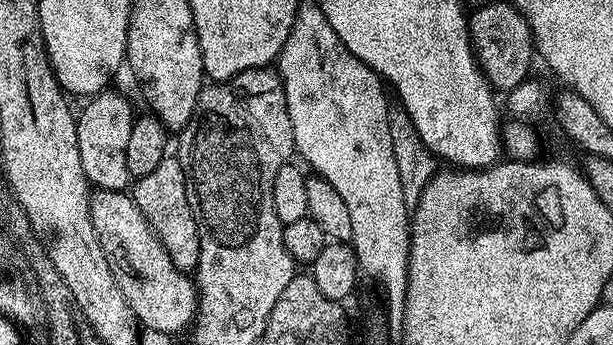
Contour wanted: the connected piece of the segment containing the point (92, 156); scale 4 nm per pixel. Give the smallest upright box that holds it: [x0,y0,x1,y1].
[76,91,134,190]

